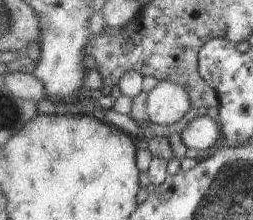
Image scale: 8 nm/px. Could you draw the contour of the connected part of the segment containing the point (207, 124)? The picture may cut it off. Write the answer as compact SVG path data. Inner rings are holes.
M208 115L189 120L181 133L183 144L187 148L196 148L196 150L206 150L214 146L218 138L220 138L220 128Z

